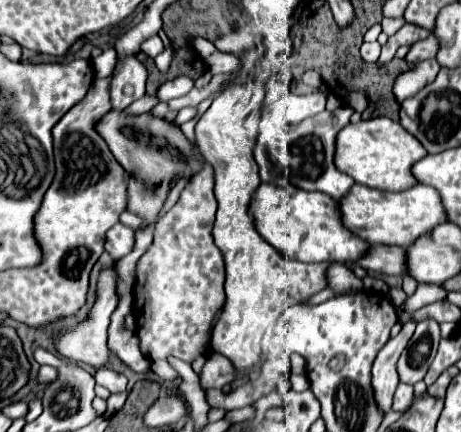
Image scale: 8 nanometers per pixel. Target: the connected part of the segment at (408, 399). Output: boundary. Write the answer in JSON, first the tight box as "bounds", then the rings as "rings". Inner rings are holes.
{"bounds":[392,383,414,411],"rings":[[[398,383],[396,393],[394,393],[394,405],[392,405],[392,409],[396,409],[396,411],[406,411],[406,409],[412,405],[412,399],[414,399],[414,389],[412,389],[412,385]]]}

